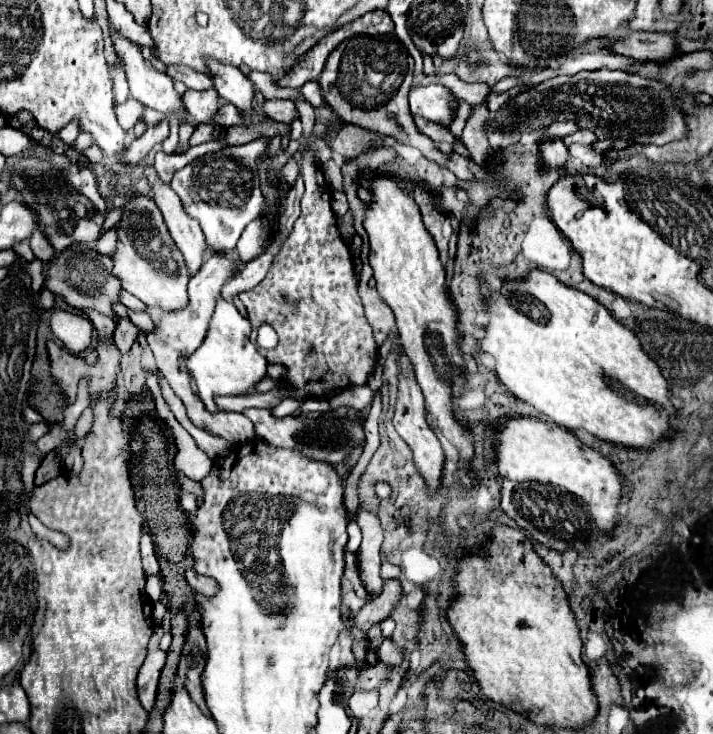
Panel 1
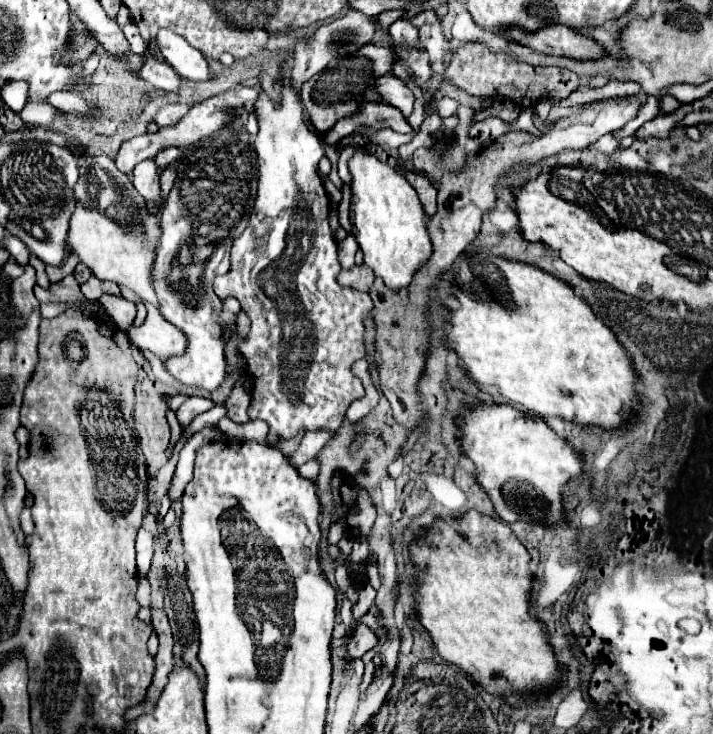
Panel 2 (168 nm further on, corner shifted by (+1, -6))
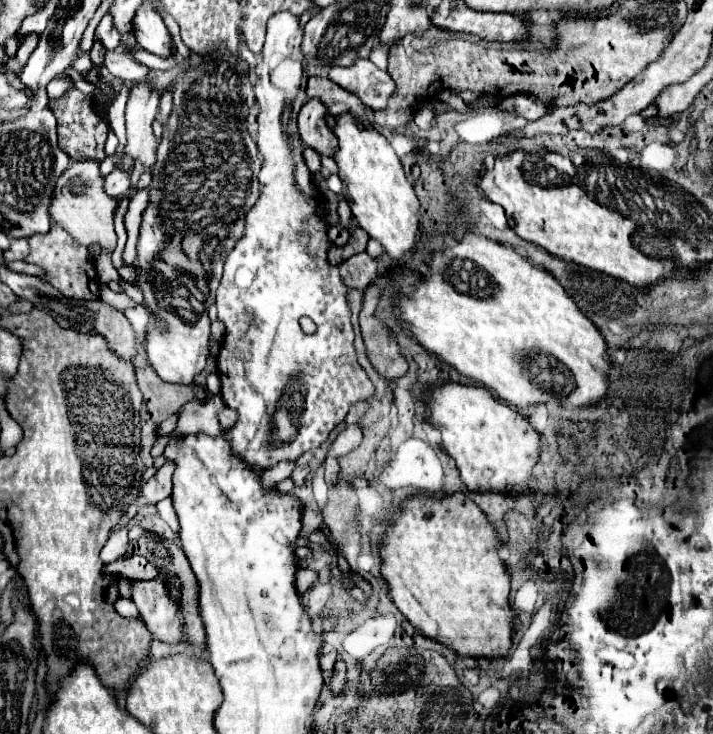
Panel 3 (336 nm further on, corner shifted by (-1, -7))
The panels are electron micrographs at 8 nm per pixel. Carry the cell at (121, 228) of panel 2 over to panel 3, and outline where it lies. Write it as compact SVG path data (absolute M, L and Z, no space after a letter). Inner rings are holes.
M76 161L72 163L64 175L60 175L56 187L54 187L54 201L50 203L50 217L54 223L58 223L64 231L74 235L74 239L80 245L102 245L102 251L110 251L116 245L116 233L114 233L114 209L116 199L108 197L104 193L104 181L94 175L94 181L90 183L90 173L98 173L100 163L96 161Z

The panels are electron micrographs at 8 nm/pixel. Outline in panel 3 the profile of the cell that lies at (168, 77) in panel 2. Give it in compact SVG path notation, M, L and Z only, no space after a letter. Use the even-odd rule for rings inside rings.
M106 51L104 55L104 67L118 79L124 81L142 81L148 75L148 67L138 65L134 61L134 55L122 53L122 51Z

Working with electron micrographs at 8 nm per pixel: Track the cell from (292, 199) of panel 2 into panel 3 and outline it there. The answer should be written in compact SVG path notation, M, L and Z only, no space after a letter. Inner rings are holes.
M278 11L270 17L268 21L268 31L266 31L266 41L264 41L264 49L262 49L262 61L256 65L254 73L258 75L256 85L254 85L254 93L256 93L256 101L260 103L260 115L258 115L258 149L264 157L264 165L260 171L260 199L254 205L254 209L248 213L246 217L246 231L242 235L242 239L236 243L236 247L230 251L230 255L224 261L224 275L220 281L220 287L216 291L216 305L218 305L218 319L224 323L226 333L224 333L224 343L218 355L218 375L222 379L222 401L226 407L236 409L238 411L238 419L234 423L234 427L224 431L224 439L230 443L230 449L234 453L234 457L242 459L250 469L254 471L266 471L272 469L274 465L278 465L280 461L296 461L302 453L312 451L314 447L318 447L324 439L328 439L330 431L344 421L348 409L360 401L366 401L368 397L374 395L374 385L368 379L368 375L364 373L364 369L360 367L360 363L356 361L356 351L354 351L354 329L350 323L350 305L346 301L346 285L340 279L340 267L334 267L328 263L326 255L330 249L330 241L328 241L328 225L322 221L324 219L324 211L320 207L322 203L322 195L320 191L314 187L312 173L308 171L304 159L302 159L302 141L296 129L296 115L302 107L302 101L294 101L300 87L302 87L302 51L300 51L300 43L302 43L302 27L300 27L300 19L296 15L290 15L290 11ZM300 317L310 317L316 325L318 331L314 335L306 335L298 323Z

